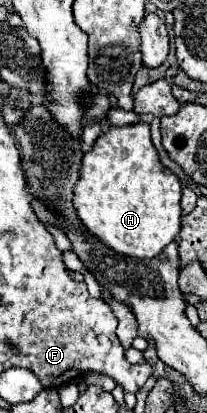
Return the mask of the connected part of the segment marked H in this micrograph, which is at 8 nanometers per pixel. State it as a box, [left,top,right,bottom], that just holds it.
[72,123,182,259]

